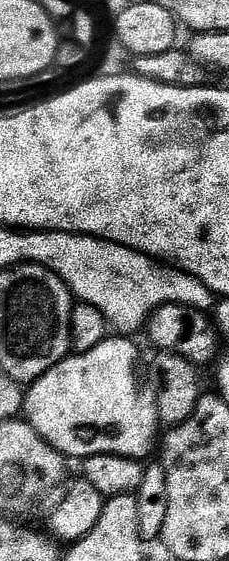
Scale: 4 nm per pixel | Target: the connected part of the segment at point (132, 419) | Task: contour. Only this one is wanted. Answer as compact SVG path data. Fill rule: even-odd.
M126 336L119 342L113 338L91 345L77 356L65 359L55 366L44 377L29 383L25 391L25 421L52 448L56 448L67 459L85 460L97 454L123 454L125 458L146 460L150 453L155 453L156 443L160 438L158 420L158 396L155 387L142 375L138 365L142 362L142 354L133 346Z

